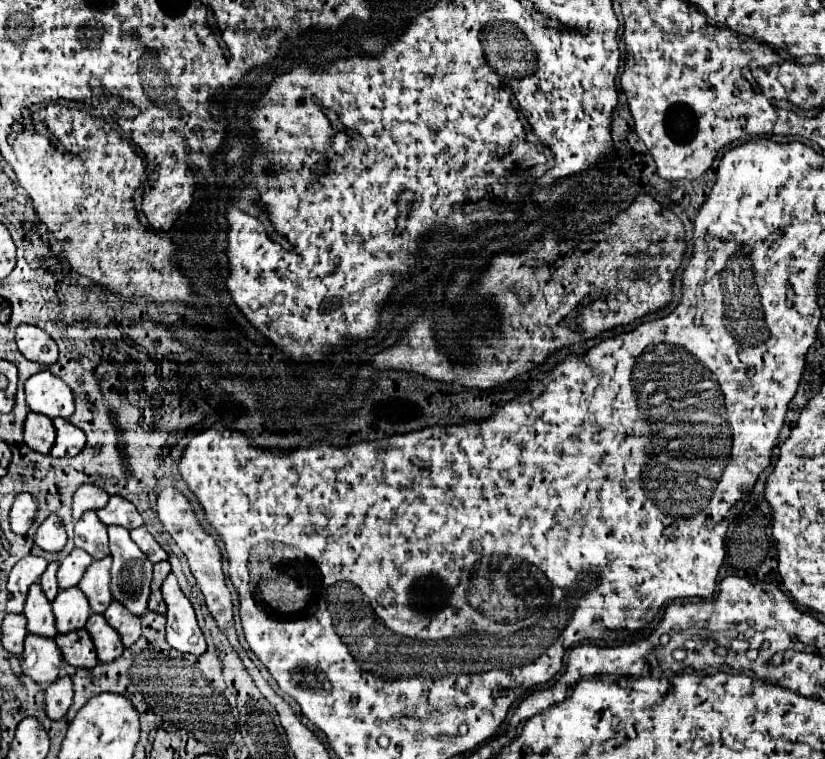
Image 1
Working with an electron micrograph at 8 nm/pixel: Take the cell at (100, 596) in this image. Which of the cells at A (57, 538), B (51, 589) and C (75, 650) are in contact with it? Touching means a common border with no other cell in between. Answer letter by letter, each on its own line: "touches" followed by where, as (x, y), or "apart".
A: apart
B: apart
C: apart

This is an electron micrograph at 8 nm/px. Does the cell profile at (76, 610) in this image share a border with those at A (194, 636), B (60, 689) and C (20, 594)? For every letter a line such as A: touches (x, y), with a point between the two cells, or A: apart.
A: apart
B: apart
C: apart

